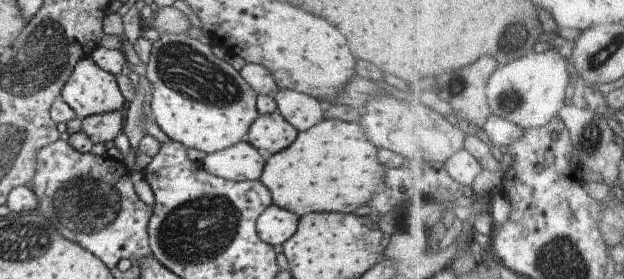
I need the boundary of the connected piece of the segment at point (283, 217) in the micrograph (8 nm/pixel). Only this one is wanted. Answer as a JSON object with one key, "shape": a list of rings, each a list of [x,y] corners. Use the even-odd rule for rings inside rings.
{"shape":[[[271,204],[259,215],[256,232],[263,242],[277,246],[295,234],[298,219],[293,211]]]}

